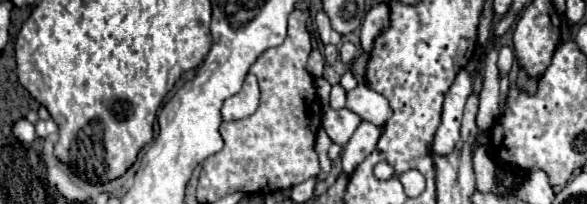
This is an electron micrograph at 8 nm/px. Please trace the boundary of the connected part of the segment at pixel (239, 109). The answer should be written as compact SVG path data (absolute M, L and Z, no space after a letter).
M248 74L242 90L224 102L222 118L224 120L242 120L256 112L258 102L260 102L260 88L258 88L256 76Z

